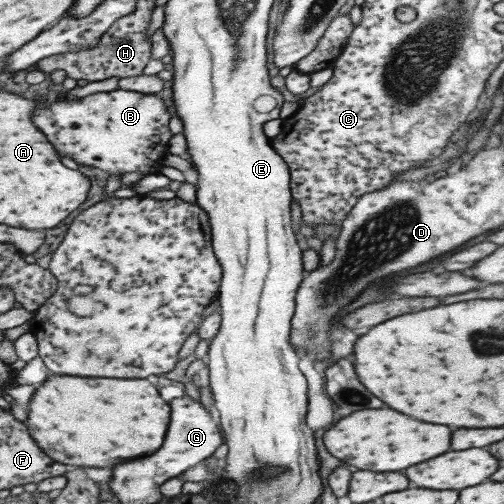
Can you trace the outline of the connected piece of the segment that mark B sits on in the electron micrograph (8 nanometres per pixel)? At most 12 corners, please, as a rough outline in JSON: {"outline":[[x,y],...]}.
{"outline":[[118,88],[49,106],[63,156],[150,175],[173,138],[155,94]]}

